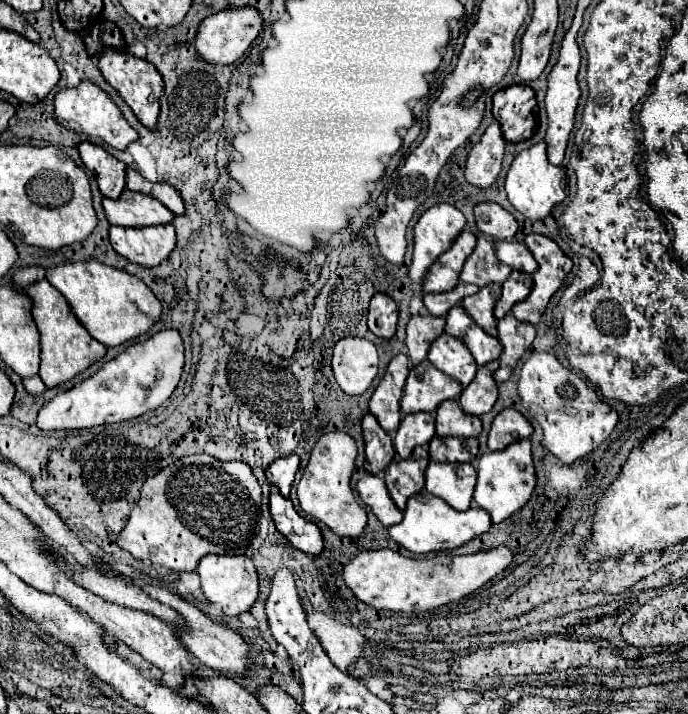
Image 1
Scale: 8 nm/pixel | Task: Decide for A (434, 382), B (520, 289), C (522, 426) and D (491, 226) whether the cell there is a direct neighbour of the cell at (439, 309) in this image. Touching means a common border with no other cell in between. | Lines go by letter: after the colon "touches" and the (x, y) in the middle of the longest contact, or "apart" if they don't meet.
A: apart
B: apart
C: apart
D: apart

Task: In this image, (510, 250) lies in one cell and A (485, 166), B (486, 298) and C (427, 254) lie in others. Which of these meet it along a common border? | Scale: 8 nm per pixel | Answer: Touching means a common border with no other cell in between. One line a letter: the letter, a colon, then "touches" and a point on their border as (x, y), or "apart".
A: apart
B: apart
C: apart

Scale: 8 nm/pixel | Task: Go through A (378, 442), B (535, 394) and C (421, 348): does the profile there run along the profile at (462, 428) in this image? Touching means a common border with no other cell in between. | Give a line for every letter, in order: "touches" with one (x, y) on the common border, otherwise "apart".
A: apart
B: apart
C: apart

